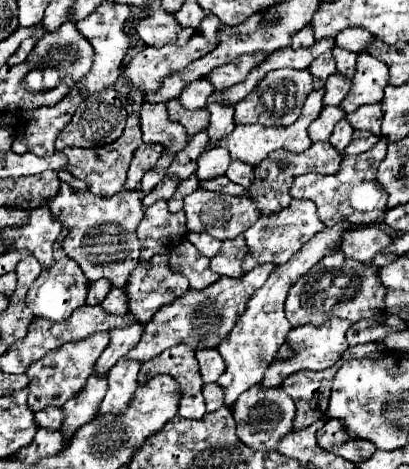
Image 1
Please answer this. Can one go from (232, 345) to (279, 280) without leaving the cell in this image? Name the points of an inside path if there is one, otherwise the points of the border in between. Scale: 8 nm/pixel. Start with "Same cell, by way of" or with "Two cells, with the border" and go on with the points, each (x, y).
Same cell, by way of (248, 321)

